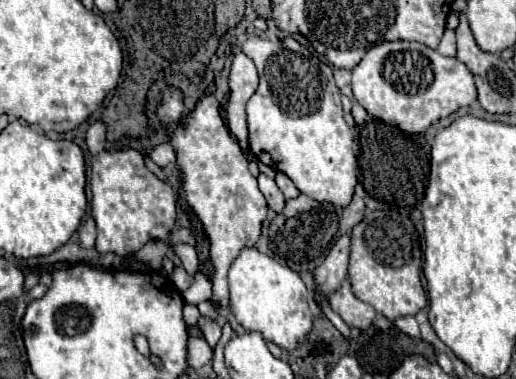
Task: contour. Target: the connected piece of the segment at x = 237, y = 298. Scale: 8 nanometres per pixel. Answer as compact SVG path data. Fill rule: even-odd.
M255 247L243 249L231 263L229 309L247 331L259 331L265 341L271 341L287 351L305 341L305 335L313 325L313 315L307 305L307 287L301 277Z

